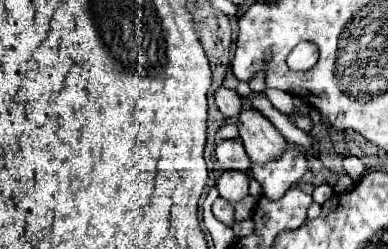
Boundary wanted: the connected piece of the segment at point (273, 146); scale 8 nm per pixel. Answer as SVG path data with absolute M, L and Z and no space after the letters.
M254 108L240 112L238 130L252 164L266 164L278 160L286 152L288 142L284 140L284 136L274 128L268 118L264 118Z

